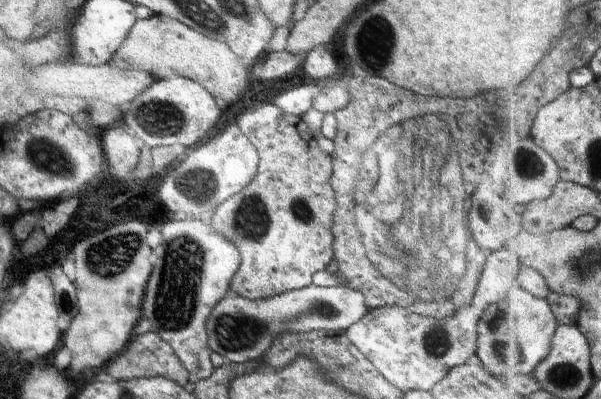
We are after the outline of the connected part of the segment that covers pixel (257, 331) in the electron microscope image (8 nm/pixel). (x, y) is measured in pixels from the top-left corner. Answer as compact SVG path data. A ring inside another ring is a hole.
M312 284L256 300L226 296L216 304L206 320L207 343L214 352L218 352L230 363L257 362L270 348L275 336L287 332L345 331L364 318L369 310L365 296L360 291L344 285L317 287Z

